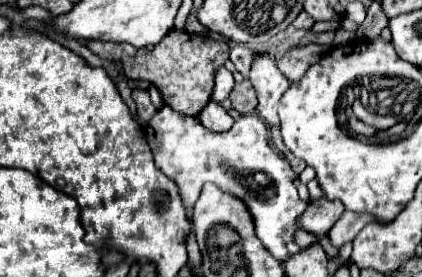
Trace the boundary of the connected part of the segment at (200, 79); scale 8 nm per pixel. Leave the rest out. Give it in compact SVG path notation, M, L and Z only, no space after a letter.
M173 28L171 34L167 34L167 38L155 44L151 50L127 46L123 42L115 44L115 42L95 42L95 40L89 40L87 48L103 60L121 60L131 80L151 82L161 90L163 102L167 106L187 116L197 116L203 110L203 106L207 106L213 94L215 72L229 58L227 42L219 42L209 36L187 34L185 30L179 28Z

